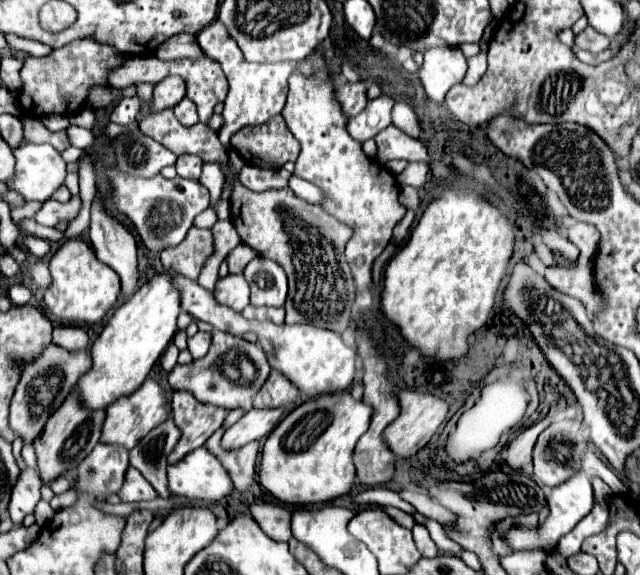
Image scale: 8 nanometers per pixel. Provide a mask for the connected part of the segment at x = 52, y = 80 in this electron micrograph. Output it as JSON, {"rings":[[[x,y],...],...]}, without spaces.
{"rings":[[[93,37],[71,41],[69,45],[51,51],[47,57],[27,57],[21,69],[23,89],[19,103],[23,111],[33,117],[43,117],[49,113],[71,115],[87,103],[91,87],[109,87],[107,73],[123,65],[125,59],[127,57],[113,45],[99,43]]]}

